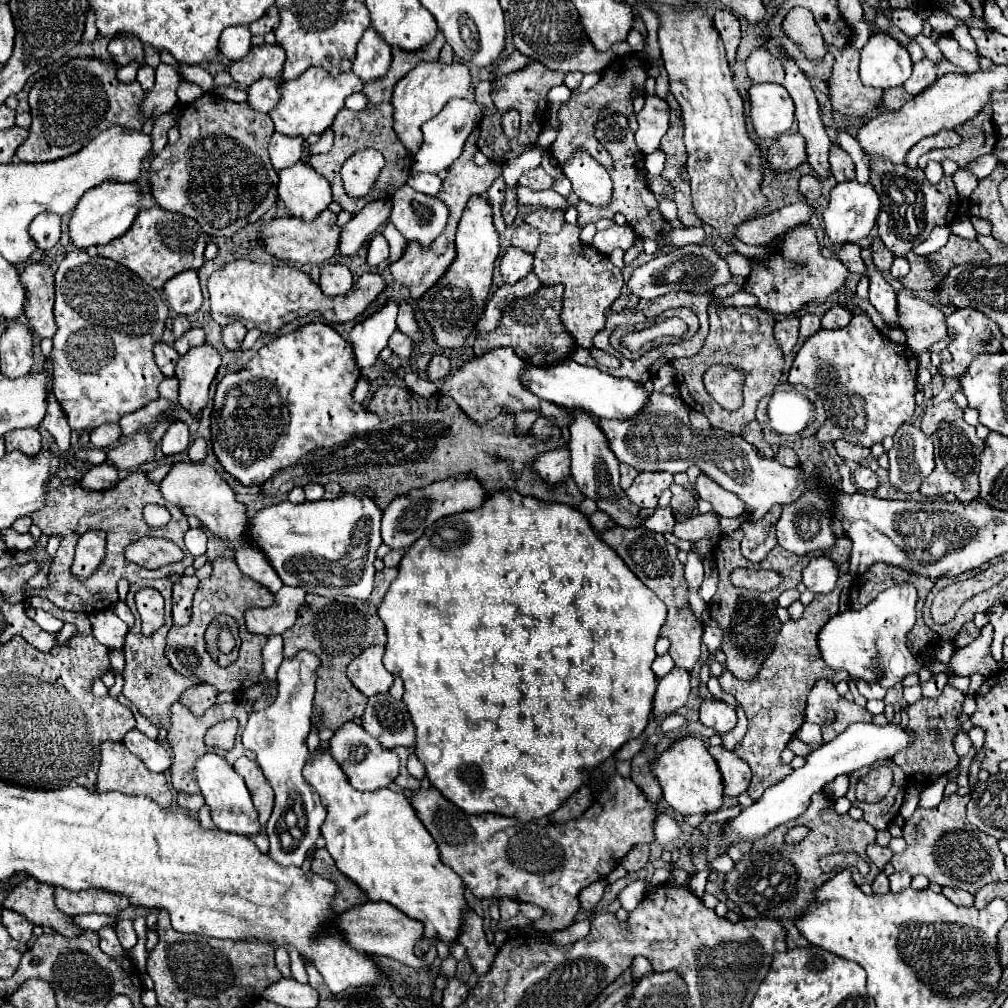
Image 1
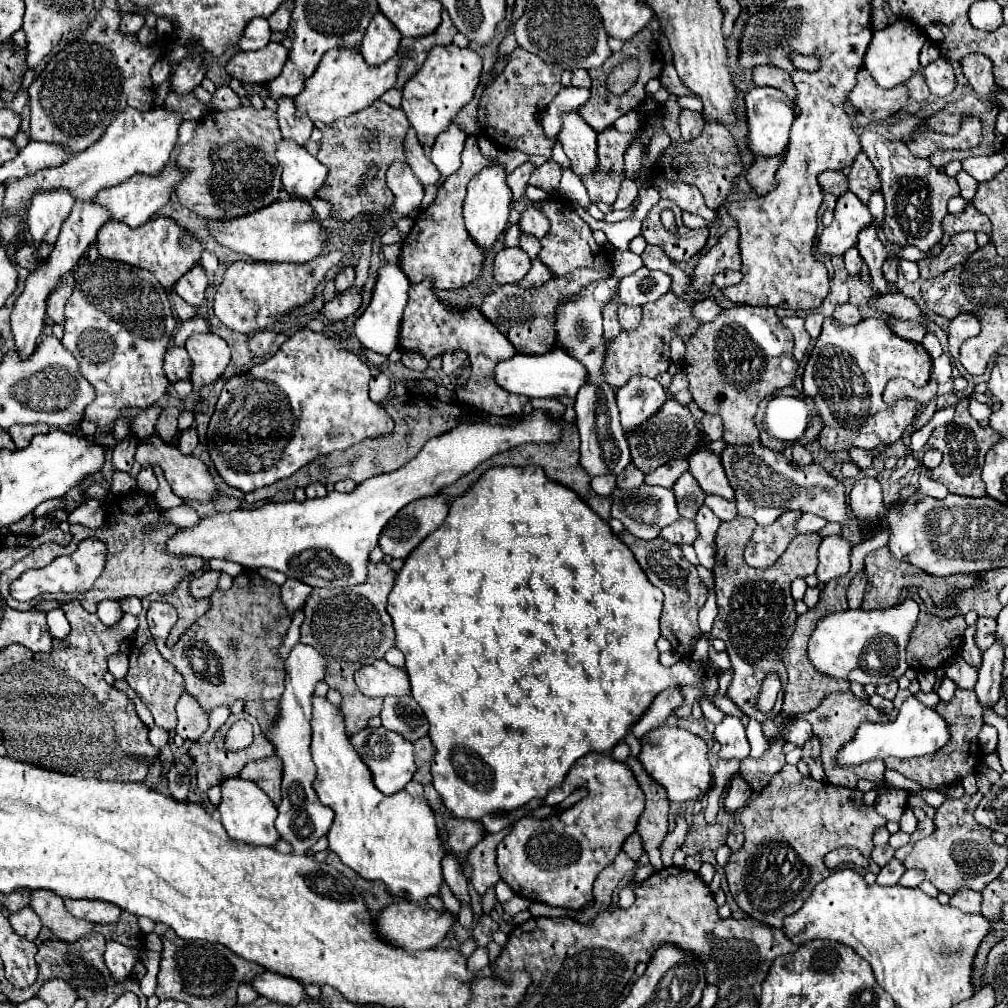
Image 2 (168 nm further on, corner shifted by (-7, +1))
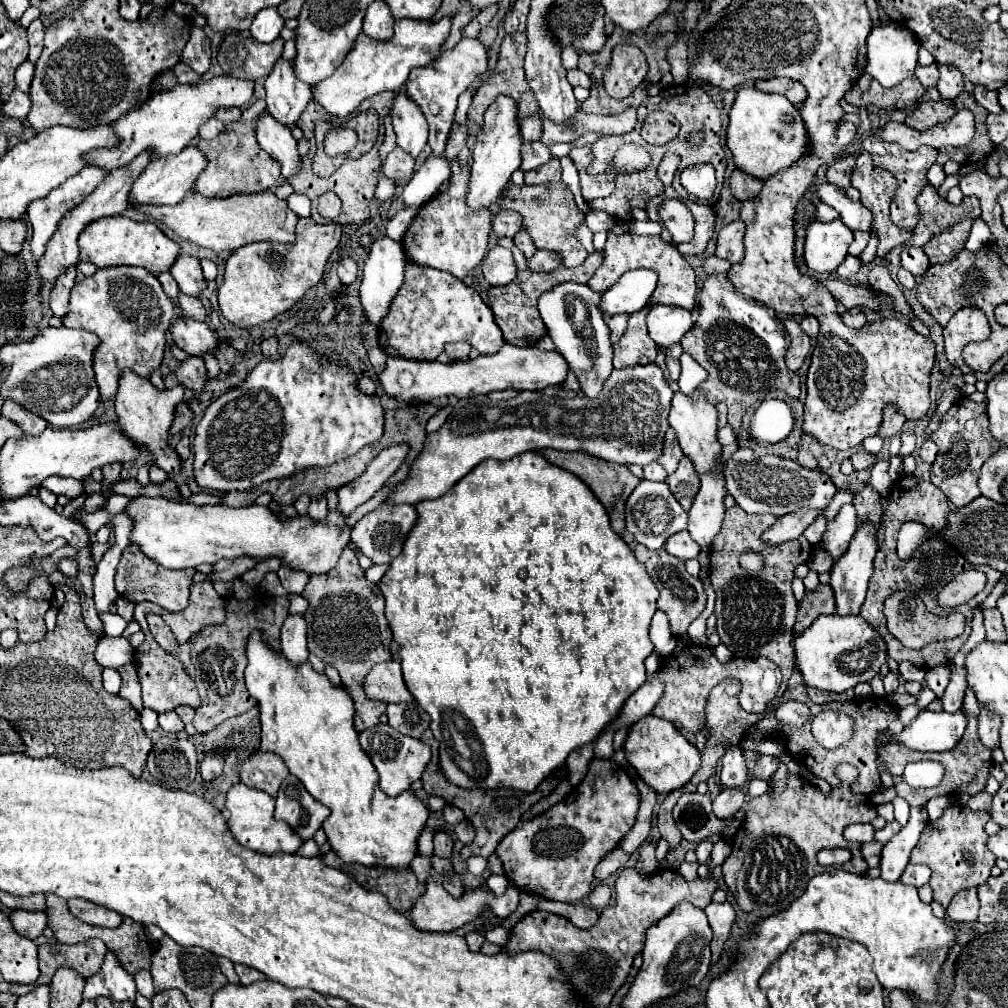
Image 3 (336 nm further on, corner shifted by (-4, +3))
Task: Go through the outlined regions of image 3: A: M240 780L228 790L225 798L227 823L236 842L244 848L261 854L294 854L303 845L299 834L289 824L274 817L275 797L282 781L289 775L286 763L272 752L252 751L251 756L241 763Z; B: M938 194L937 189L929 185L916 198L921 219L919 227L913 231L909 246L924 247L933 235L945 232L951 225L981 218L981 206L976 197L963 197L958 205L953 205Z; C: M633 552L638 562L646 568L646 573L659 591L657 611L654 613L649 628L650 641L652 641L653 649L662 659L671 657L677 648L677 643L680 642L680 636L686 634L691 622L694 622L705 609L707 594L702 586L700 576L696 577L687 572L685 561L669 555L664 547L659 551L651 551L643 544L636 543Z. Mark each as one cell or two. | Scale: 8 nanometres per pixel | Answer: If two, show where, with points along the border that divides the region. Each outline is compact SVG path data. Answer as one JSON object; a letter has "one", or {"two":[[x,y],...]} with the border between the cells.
{"A":{"two":[[239,782],[242,781],[250,787],[256,787],[265,791],[274,798]]},"B":"one","C":{"two":[[657,611],[660,610],[664,614],[669,623],[669,629],[679,640]]}}

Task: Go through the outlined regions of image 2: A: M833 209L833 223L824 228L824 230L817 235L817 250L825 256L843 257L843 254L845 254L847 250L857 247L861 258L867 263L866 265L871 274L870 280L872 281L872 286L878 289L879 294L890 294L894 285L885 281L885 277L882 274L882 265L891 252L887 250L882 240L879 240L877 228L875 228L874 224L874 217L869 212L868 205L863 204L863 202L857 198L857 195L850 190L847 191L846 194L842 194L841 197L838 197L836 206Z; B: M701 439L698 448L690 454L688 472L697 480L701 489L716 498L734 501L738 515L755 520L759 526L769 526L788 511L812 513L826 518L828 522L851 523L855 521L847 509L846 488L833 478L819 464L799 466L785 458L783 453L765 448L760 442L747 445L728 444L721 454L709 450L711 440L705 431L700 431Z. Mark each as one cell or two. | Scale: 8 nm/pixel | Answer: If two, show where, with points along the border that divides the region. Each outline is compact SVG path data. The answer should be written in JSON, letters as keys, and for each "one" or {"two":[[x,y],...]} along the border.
{"A":{"two":[[873,223],[871,222],[866,225],[857,234],[856,246]]},"B":{"two":[[720,454],[722,468],[733,490],[734,500]]}}

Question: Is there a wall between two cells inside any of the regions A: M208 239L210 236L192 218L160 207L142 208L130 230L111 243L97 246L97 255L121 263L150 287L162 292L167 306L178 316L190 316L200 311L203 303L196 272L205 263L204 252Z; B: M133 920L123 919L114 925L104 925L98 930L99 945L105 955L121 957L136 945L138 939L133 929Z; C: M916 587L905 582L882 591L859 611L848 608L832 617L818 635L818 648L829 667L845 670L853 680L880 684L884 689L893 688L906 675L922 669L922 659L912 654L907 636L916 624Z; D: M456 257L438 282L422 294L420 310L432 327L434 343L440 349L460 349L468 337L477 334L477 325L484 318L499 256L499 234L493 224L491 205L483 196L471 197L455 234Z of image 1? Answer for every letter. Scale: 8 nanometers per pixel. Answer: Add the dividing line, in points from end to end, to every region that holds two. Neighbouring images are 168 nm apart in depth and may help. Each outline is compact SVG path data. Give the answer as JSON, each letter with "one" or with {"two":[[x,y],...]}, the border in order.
{"A":{"two":[[196,270],[189,269],[177,272],[163,285],[162,291]]},"B":{"two":[[114,925],[113,928],[116,932],[117,940],[127,952]]},"C":"one","D":"one"}

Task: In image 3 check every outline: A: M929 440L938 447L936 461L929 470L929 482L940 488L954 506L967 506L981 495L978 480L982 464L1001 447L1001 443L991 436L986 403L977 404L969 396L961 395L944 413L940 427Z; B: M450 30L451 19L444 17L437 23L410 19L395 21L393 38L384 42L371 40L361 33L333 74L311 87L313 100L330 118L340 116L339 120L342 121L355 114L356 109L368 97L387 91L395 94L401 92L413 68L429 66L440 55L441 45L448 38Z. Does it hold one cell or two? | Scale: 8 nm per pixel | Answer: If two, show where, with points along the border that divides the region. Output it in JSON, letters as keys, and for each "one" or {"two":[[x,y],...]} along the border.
{"A":"one","B":"one"}

